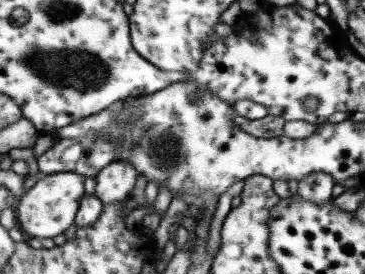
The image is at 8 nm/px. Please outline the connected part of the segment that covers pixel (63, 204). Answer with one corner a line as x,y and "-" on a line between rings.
61,172
41,176
33,188
25,193
17,206
16,220
31,237
53,239
75,222
79,203
85,197
85,177
75,172

